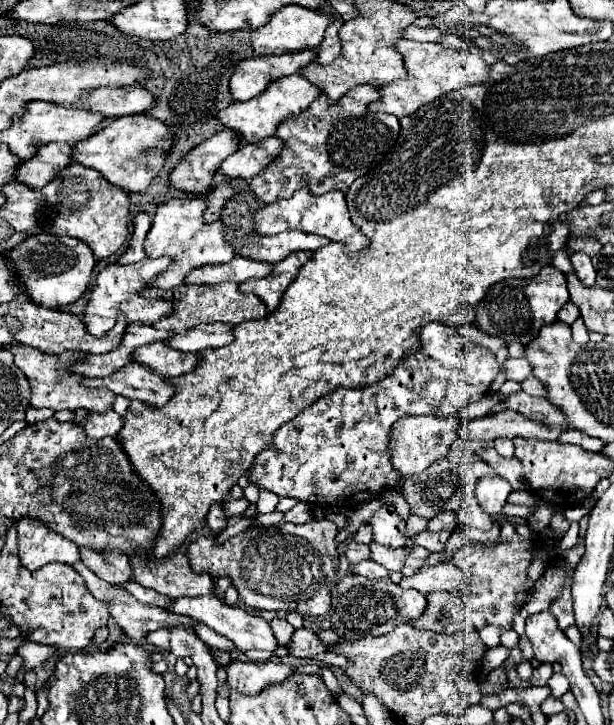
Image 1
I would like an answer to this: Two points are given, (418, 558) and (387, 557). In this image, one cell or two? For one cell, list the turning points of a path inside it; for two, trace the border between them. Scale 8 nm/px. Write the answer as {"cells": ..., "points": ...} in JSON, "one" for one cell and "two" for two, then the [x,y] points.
{"cells":"two","points":[[401,570],[401,568],[404,566],[404,562],[408,558],[410,551],[413,551],[417,546]]}

